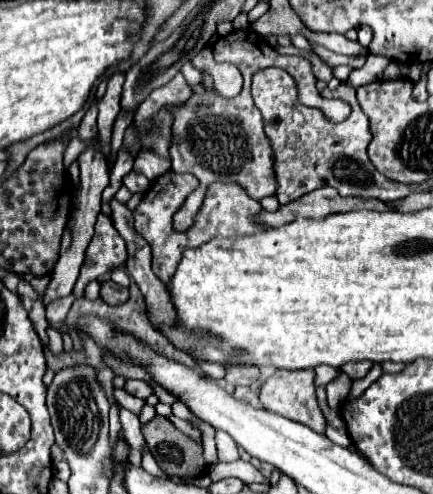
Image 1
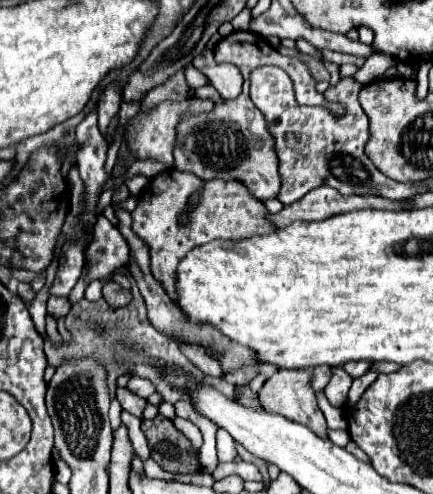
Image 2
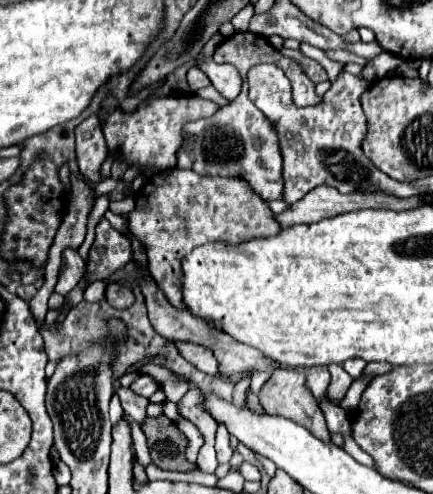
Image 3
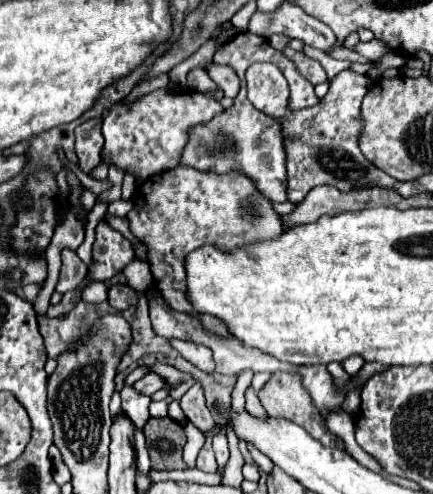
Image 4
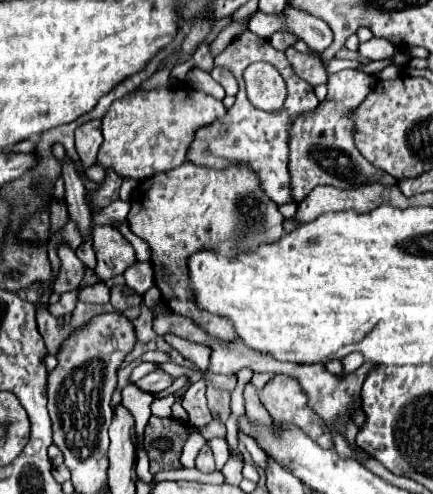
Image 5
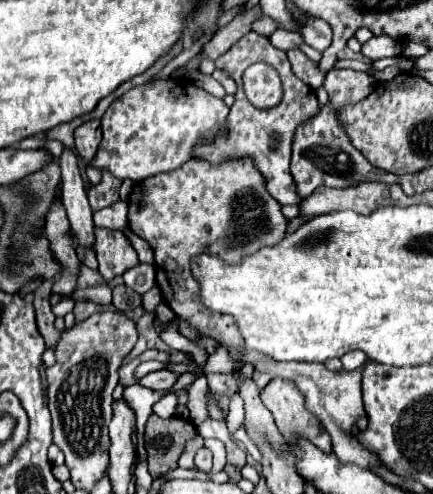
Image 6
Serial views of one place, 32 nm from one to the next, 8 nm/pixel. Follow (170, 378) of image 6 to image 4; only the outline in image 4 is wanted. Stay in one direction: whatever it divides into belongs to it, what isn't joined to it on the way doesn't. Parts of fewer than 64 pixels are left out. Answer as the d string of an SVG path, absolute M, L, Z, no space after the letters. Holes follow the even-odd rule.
M152 372L134 382L134 390L140 392L140 394L144 394L144 396L152 396L160 388L164 388L164 380L160 376L152 374Z

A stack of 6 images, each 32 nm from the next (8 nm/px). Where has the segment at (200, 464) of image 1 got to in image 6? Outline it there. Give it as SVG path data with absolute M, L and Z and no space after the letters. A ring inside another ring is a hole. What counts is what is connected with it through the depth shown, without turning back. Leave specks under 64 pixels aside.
M152 414L144 432L144 448L148 452L150 474L158 478L160 474L178 468L178 458L184 452L184 444L192 436L194 424L178 416L164 420Z

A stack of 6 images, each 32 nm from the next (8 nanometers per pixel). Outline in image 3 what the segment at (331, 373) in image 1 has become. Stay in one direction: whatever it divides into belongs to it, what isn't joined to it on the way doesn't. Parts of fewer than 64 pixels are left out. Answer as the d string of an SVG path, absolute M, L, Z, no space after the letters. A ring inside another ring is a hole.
M308 368L306 384L312 390L312 394L316 396L316 400L322 400L322 396L326 398L326 388L330 384L328 368Z

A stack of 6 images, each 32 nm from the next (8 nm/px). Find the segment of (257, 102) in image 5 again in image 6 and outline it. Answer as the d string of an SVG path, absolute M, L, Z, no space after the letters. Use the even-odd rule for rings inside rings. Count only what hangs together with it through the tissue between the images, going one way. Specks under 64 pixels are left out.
M256 62L244 72L244 92L256 108L274 108L282 100L282 82L278 72L264 62Z

